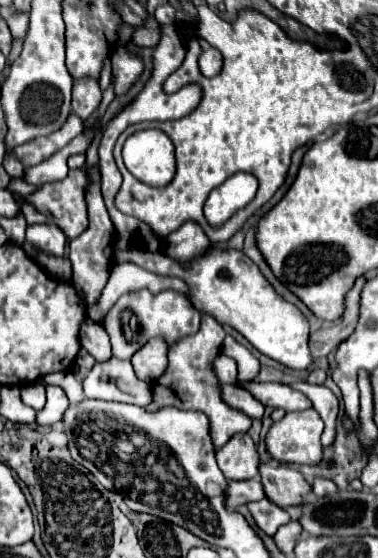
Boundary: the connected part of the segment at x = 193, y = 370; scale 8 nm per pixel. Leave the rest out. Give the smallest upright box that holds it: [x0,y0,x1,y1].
[147,314,251,448]

